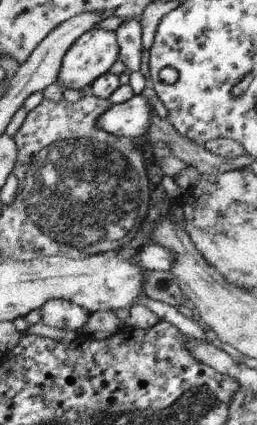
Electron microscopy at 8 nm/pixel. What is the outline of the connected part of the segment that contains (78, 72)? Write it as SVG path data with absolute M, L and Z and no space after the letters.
M92 28L77 37L64 54L57 81L66 89L88 89L91 83L108 72L118 59L119 45L116 34L113 31Z

